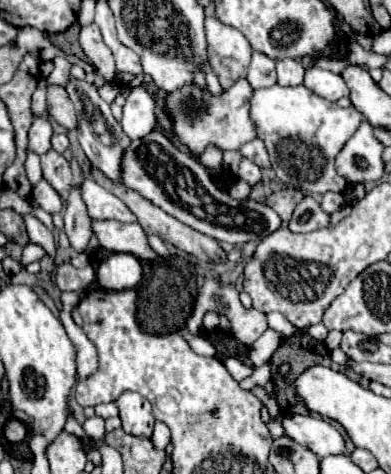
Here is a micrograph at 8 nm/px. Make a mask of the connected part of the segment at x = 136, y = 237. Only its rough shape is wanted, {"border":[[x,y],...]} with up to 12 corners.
{"border":[[91,221],[101,247],[153,261],[139,223]]}

